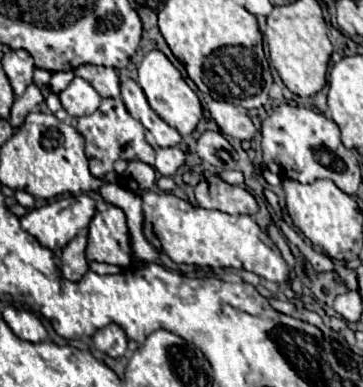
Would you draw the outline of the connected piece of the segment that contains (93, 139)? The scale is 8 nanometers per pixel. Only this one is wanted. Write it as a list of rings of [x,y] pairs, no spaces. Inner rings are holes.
[[[103,99],[101,107],[87,117],[73,117],[71,123],[83,137],[85,137],[85,155],[89,159],[89,169],[95,177],[103,177],[105,173],[113,171],[113,163],[117,159],[125,161],[143,161],[147,165],[153,165],[155,161],[155,151],[153,147],[145,141],[141,123],[135,121],[121,99]]]

